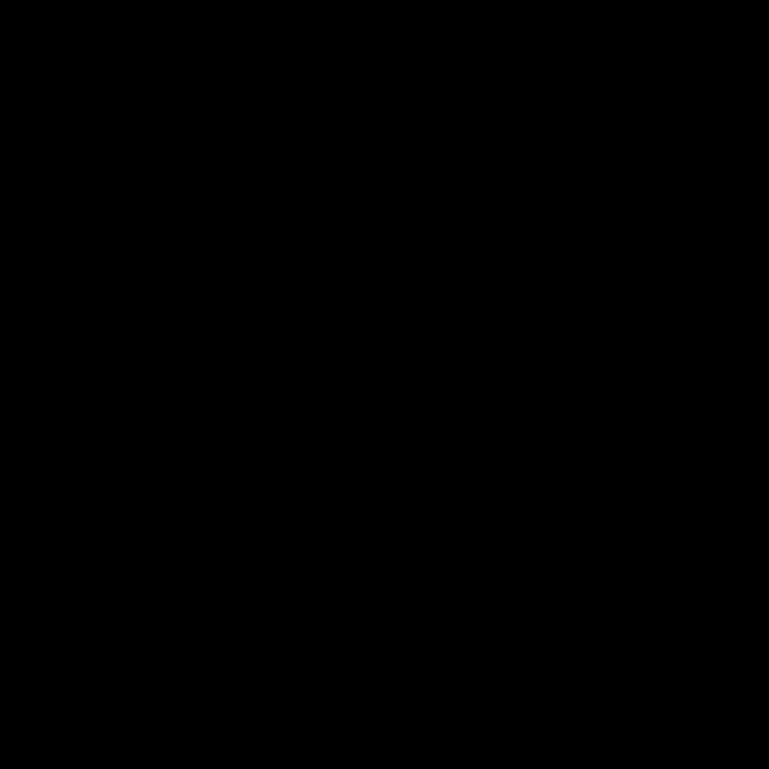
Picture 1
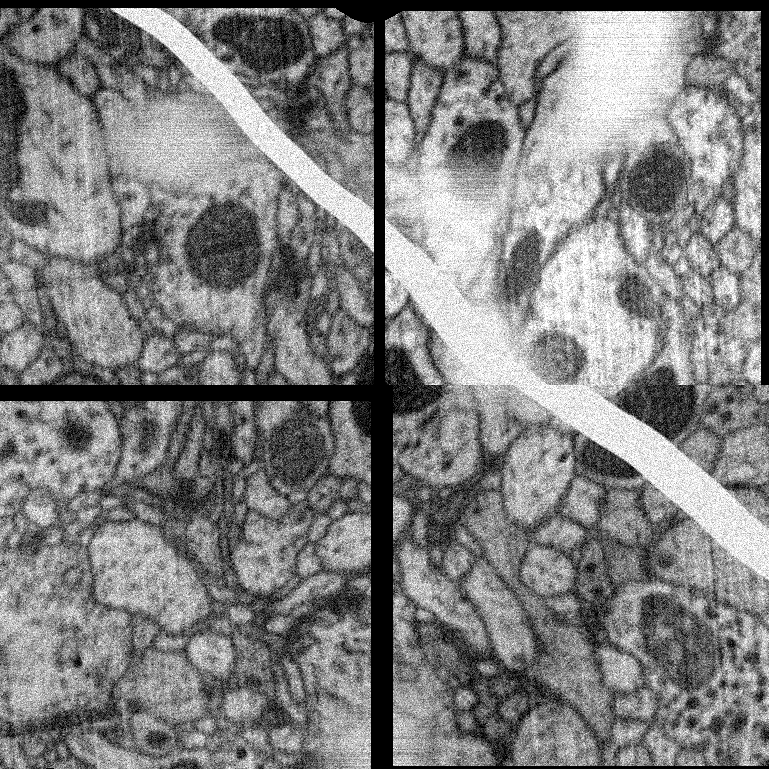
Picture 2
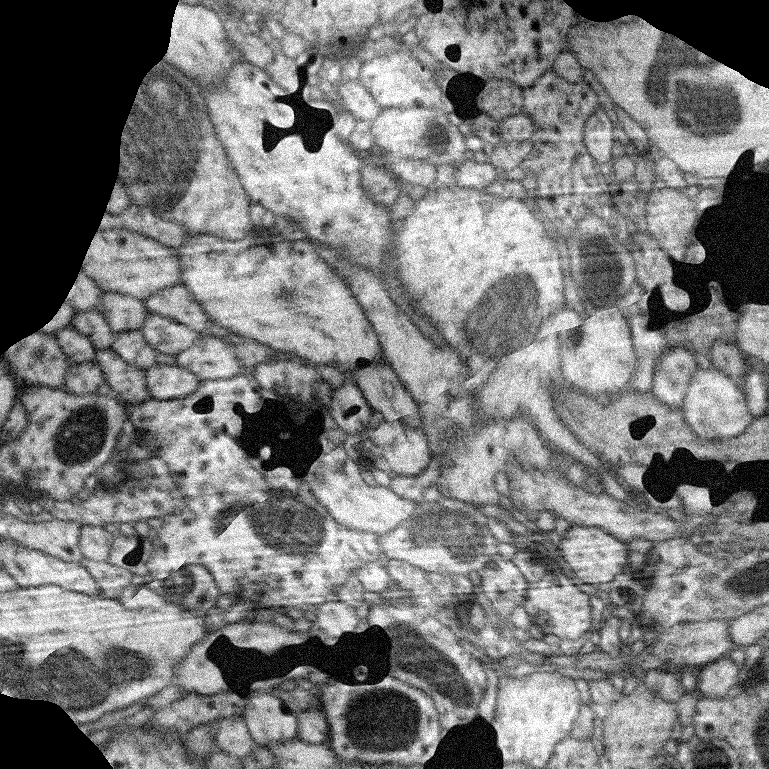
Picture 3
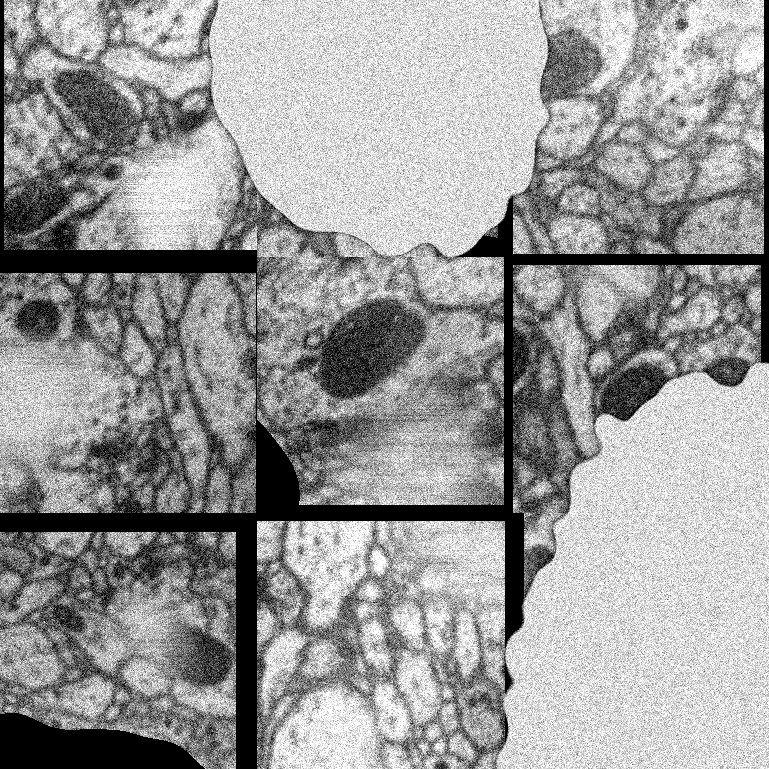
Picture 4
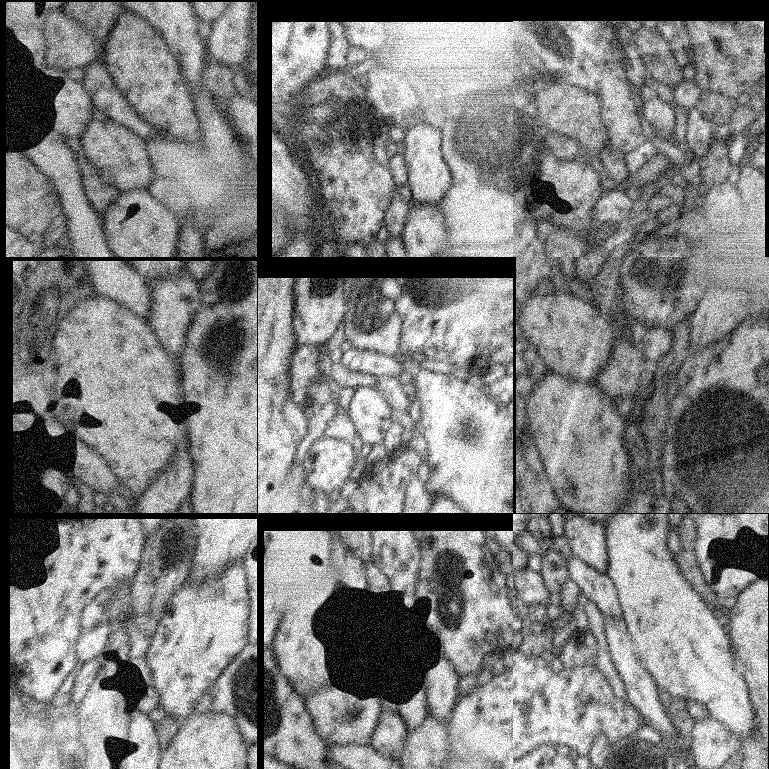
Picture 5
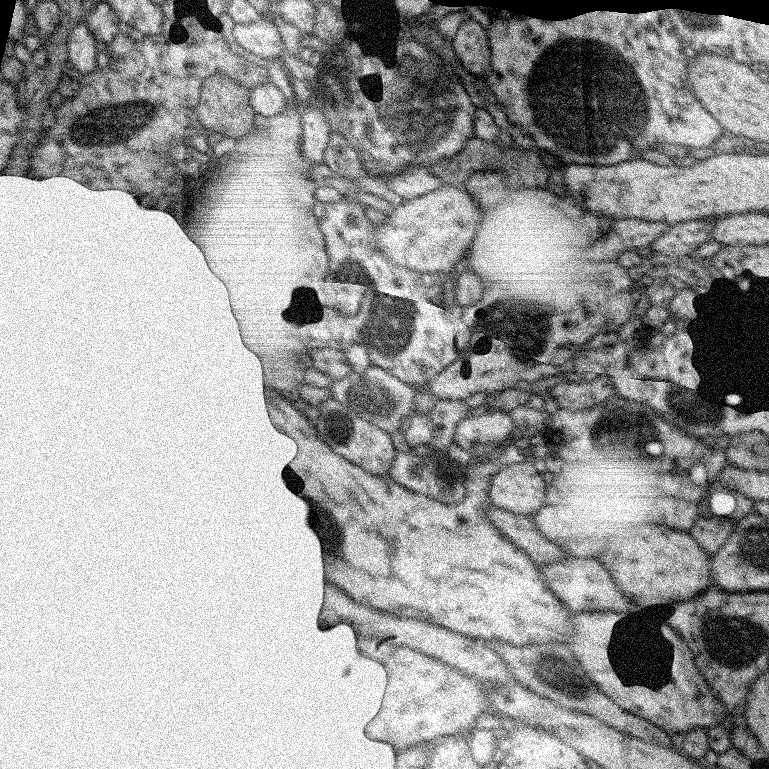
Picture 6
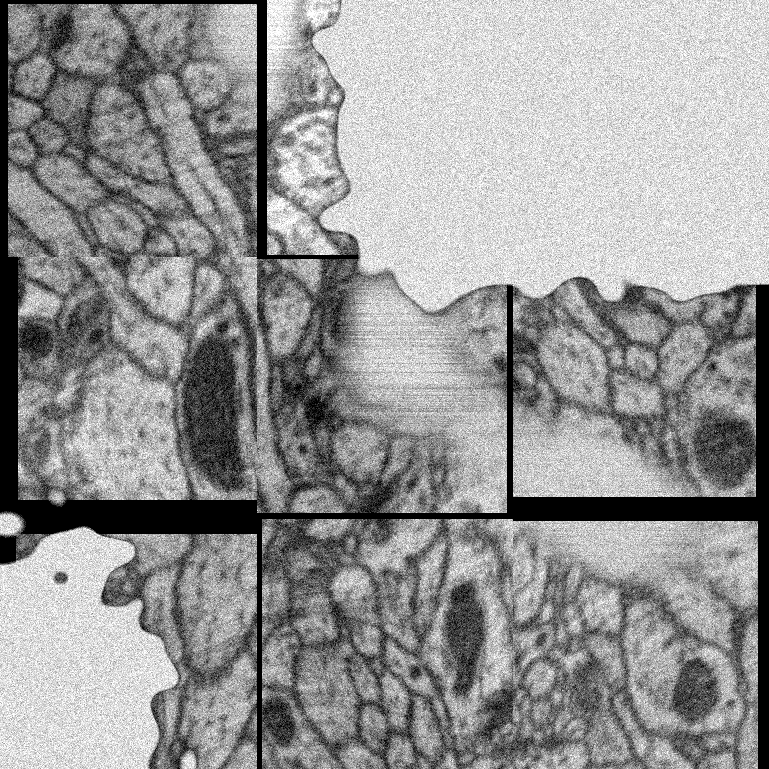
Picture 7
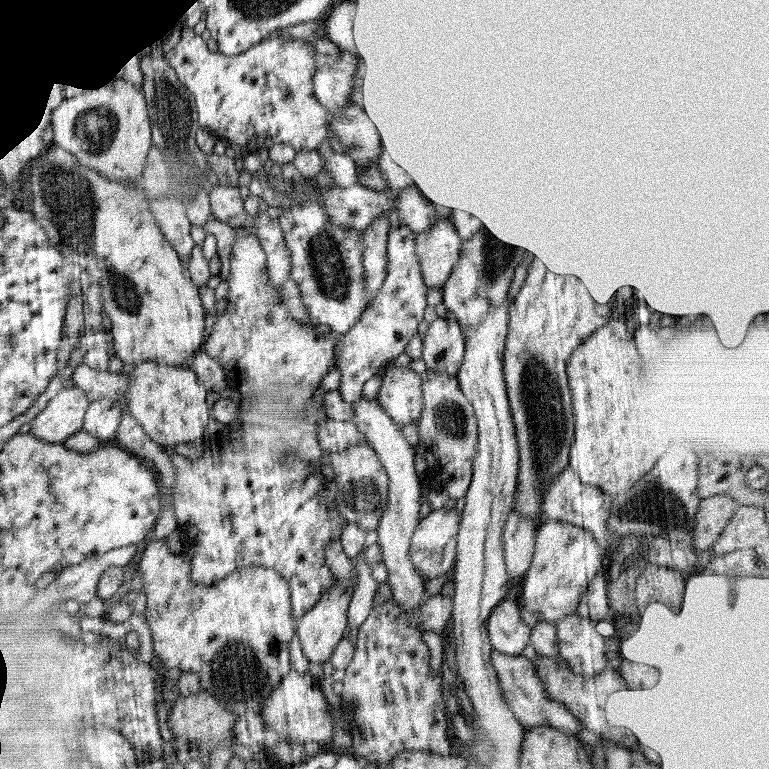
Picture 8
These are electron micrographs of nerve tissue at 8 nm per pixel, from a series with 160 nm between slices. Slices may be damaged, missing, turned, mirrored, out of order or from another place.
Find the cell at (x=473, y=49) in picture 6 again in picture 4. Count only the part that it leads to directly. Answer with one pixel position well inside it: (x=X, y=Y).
(x=600, y=302)

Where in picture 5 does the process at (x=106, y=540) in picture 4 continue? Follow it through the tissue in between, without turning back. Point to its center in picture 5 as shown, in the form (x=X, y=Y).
(x=319, y=306)

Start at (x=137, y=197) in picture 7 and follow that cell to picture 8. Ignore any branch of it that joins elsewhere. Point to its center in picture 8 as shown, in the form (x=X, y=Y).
(x=524, y=693)

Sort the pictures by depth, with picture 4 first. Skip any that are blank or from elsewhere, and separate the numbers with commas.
4, 3, 2, 8, 7, 5, 6

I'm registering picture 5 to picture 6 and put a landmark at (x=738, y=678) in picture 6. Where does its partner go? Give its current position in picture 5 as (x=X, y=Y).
(x=217, y=704)

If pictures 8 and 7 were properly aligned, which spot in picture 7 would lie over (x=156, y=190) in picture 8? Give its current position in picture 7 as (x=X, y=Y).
(x=622, y=661)

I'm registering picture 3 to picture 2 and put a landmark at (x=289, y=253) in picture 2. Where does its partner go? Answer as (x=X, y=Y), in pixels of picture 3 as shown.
(x=319, y=472)

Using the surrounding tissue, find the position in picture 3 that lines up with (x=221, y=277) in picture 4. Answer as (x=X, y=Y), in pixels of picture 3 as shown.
(x=167, y=236)

